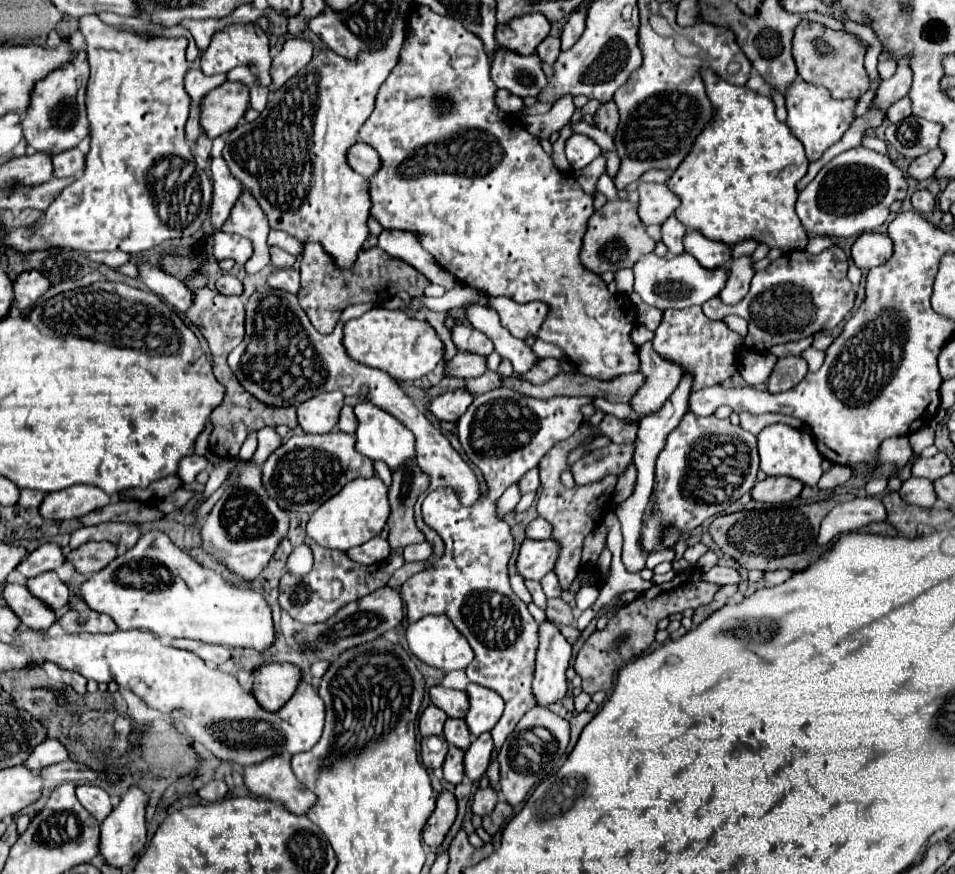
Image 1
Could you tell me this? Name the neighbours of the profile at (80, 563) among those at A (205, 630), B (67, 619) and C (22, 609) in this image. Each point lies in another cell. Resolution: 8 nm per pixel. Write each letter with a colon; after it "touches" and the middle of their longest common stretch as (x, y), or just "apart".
A: touches (103, 567)
B: apart
C: apart

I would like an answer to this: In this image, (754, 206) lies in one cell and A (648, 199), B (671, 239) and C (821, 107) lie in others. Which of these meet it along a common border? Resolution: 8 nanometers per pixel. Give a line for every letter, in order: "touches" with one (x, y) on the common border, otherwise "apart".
A: touches (674, 194)
B: touches (681, 222)
C: touches (799, 140)

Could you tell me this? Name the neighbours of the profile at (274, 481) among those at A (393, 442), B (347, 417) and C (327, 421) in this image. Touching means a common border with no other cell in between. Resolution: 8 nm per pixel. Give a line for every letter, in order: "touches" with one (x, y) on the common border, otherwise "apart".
A: touches (360, 452)
B: touches (345, 432)
C: touches (317, 433)

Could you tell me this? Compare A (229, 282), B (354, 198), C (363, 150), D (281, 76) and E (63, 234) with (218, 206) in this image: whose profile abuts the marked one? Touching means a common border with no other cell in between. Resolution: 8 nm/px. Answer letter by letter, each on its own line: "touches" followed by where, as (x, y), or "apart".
A: apart
B: touches (229, 170)
C: apart
D: apart
E: touches (212, 188)

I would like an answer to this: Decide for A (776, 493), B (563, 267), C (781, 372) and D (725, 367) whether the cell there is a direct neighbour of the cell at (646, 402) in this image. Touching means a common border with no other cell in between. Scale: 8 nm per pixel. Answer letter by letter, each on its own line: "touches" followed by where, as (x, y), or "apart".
A: apart
B: touches (639, 358)
C: apart
D: touches (666, 358)

